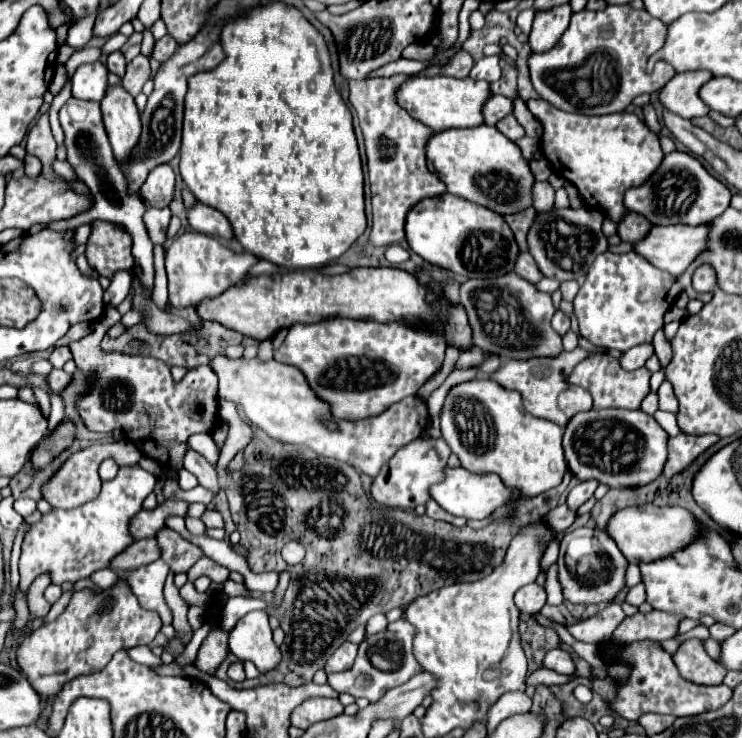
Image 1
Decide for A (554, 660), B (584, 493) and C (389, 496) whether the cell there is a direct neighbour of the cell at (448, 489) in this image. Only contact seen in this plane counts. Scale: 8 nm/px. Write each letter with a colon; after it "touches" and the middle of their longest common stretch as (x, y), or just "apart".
A: apart
B: apart
C: touches (436, 482)

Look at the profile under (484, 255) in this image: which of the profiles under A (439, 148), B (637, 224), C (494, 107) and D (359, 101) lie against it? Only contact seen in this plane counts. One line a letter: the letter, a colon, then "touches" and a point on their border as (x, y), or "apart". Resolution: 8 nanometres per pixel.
A: touches (474, 202)
B: apart
C: apart
D: touches (413, 205)

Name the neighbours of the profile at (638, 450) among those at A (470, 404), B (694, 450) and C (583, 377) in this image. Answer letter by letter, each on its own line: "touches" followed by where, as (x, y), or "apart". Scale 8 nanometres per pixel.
A: touches (563, 450)
B: touches (666, 456)
C: touches (616, 407)

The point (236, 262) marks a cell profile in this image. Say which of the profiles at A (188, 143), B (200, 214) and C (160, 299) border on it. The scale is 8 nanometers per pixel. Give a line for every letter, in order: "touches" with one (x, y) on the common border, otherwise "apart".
A: touches (252, 254)
B: touches (208, 234)
C: touches (166, 287)

